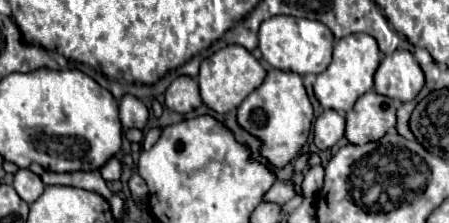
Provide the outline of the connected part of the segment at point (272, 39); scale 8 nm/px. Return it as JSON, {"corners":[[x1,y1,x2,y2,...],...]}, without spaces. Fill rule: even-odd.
{"corners":[[275,16,261,24,259,28,259,50,263,60,279,70,291,70,301,76,305,74,321,74,329,62,333,52,333,34,319,20,295,18,295,16]]}

